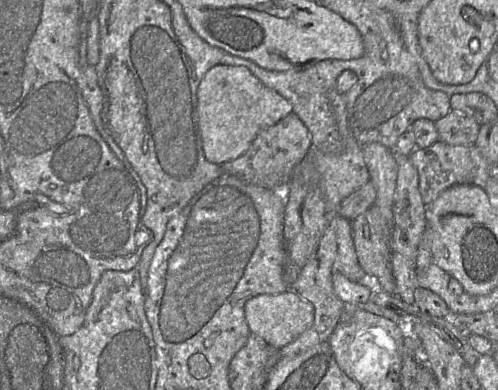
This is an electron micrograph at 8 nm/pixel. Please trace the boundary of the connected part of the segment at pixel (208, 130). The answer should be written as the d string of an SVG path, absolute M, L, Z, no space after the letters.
M215 65L203 77L198 87L198 125L206 159L224 165L244 154L263 129L276 124L293 112L292 104L279 93L264 85L248 68L231 65Z

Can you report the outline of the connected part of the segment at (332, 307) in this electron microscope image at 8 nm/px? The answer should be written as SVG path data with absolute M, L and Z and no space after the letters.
M336 216L329 217L322 238L309 262L300 270L297 280L290 285L302 298L314 306L314 321L312 325L301 333L292 342L277 350L278 361L289 358L301 351L328 341L331 333L340 322L340 316L346 307L334 292L332 284L333 263L337 253L336 232L333 220Z

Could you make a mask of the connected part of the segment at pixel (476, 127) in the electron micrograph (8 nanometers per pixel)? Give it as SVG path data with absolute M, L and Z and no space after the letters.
M455 111L435 122L439 140L449 145L473 146L480 132L480 124L473 118Z

